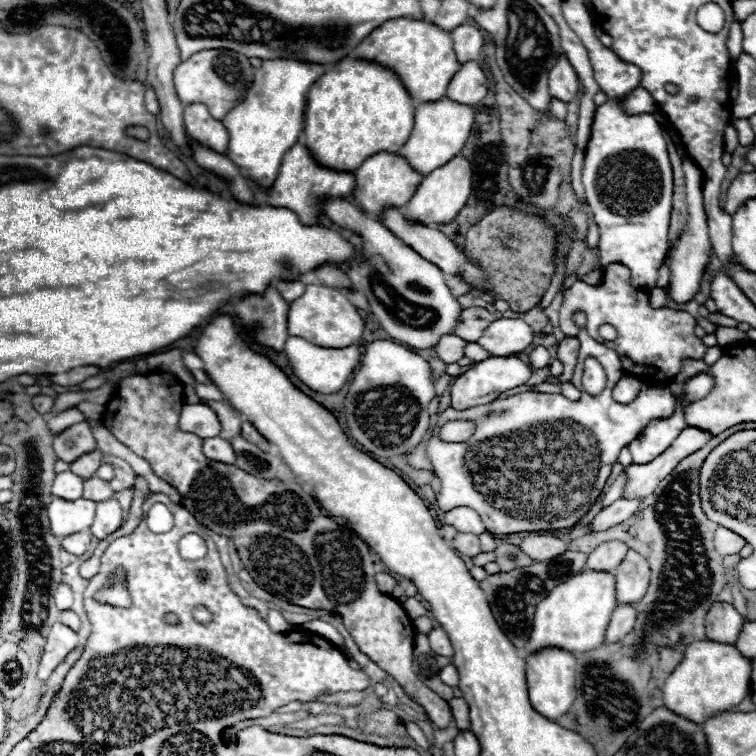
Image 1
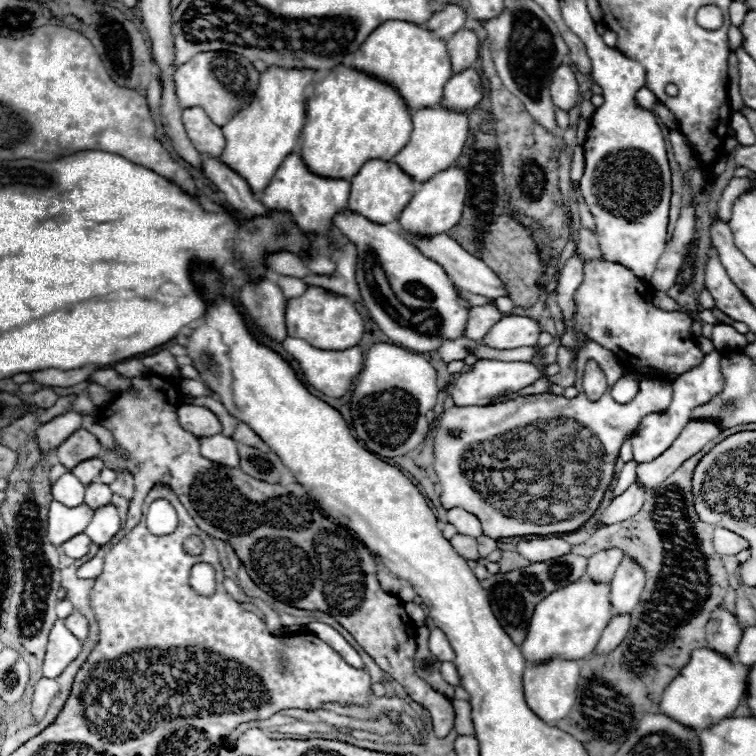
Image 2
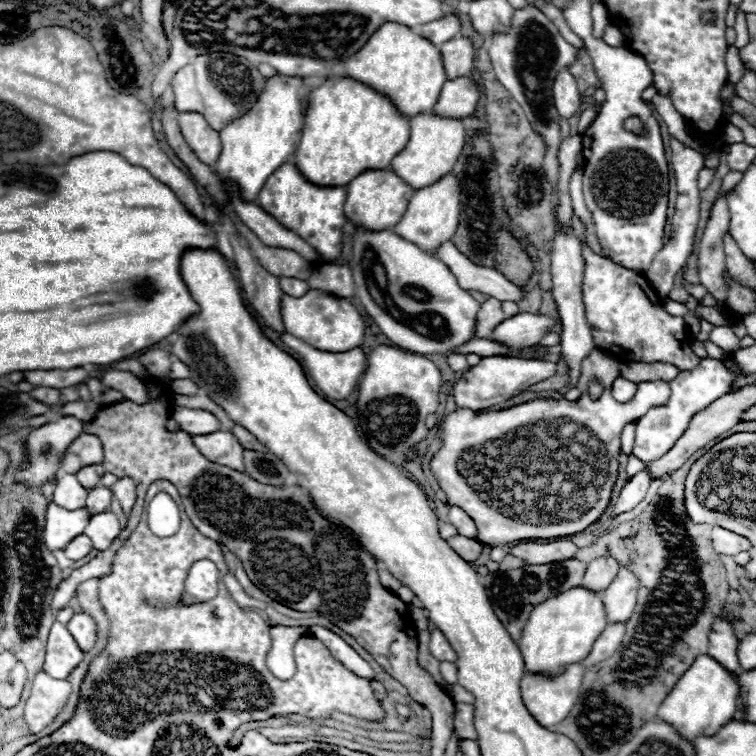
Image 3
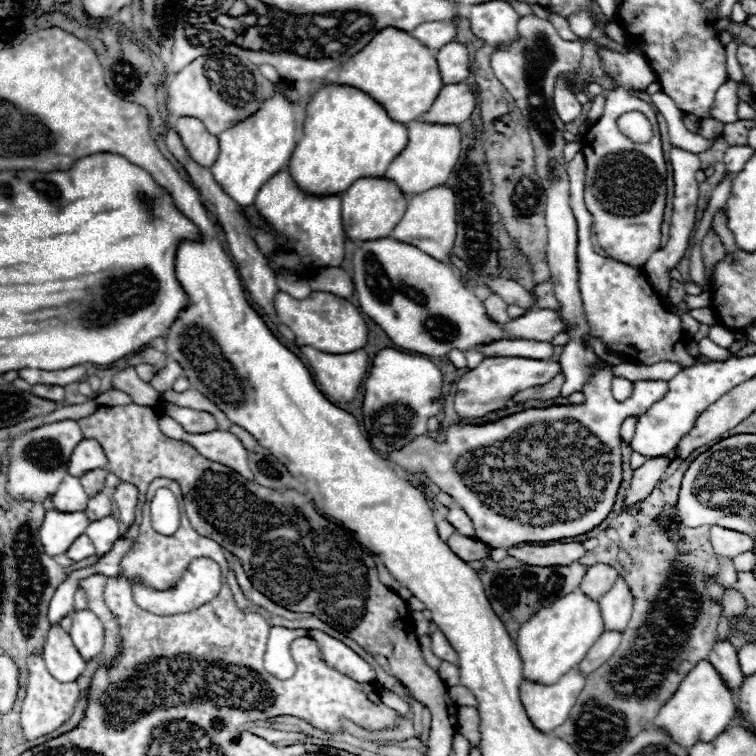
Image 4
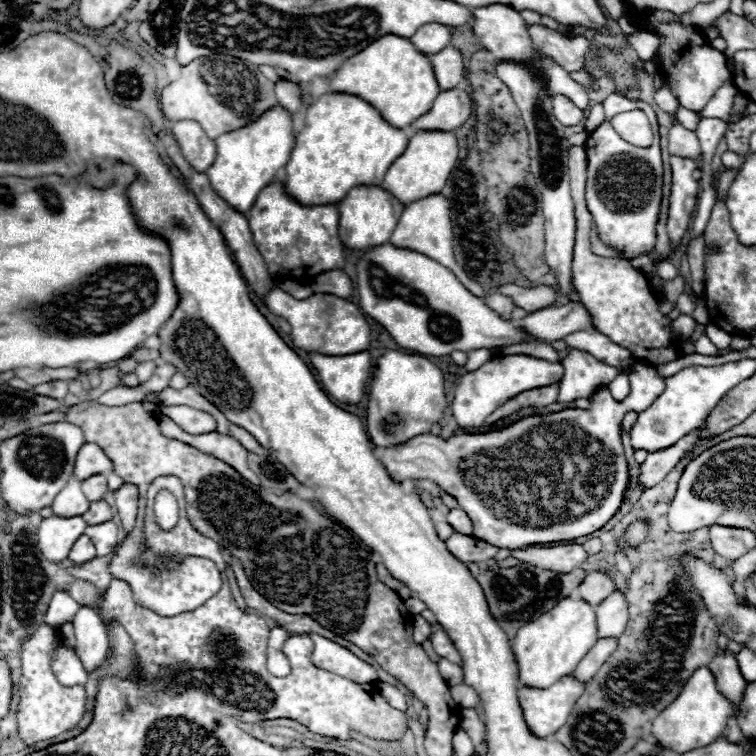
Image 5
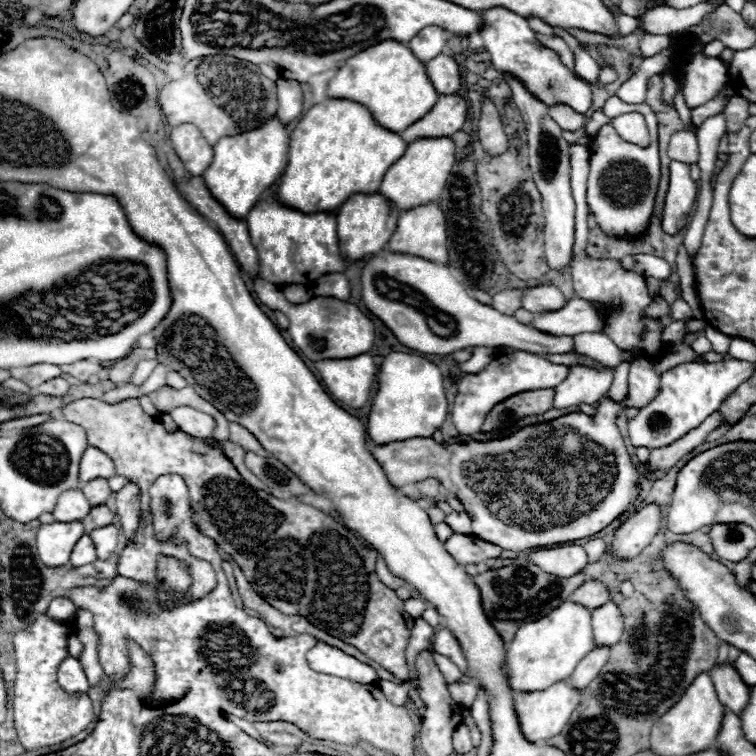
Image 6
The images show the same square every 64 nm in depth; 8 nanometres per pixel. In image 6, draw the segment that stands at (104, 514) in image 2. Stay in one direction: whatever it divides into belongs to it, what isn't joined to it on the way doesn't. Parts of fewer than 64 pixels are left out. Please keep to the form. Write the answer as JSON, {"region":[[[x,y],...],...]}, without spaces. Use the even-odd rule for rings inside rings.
{"region":[[[104,526],[90,532],[90,538],[96,546],[96,554],[100,560],[108,560],[118,546],[118,528],[116,526]]]}

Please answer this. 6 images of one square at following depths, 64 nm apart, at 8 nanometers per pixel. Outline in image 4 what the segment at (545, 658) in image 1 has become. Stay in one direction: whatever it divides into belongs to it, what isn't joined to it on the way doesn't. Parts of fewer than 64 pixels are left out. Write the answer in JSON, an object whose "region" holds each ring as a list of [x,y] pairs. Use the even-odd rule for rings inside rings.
{"region":[[[572,668],[552,686],[524,680],[520,684],[520,700],[528,718],[534,722],[534,728],[550,734],[568,718],[582,688],[584,676],[578,672],[578,668]]]}

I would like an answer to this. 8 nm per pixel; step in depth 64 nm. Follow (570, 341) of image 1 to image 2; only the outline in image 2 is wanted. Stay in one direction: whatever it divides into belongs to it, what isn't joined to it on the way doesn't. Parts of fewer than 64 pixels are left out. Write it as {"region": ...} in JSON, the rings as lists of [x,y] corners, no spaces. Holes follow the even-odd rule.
{"region":[[[564,346],[558,348],[558,366],[560,366],[560,372],[554,374],[554,376],[550,376],[548,382],[550,384],[558,384],[562,388],[574,386],[574,380],[576,380],[576,358]]]}

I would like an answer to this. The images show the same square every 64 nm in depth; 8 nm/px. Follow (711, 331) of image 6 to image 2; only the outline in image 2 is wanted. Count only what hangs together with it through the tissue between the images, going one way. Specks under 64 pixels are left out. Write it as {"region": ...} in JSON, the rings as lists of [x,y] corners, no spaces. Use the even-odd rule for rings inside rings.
{"region":[[[716,324],[714,330],[712,330],[712,344],[716,350],[742,350],[748,342],[746,342],[746,336],[744,334],[738,334],[732,326],[728,324]]]}

